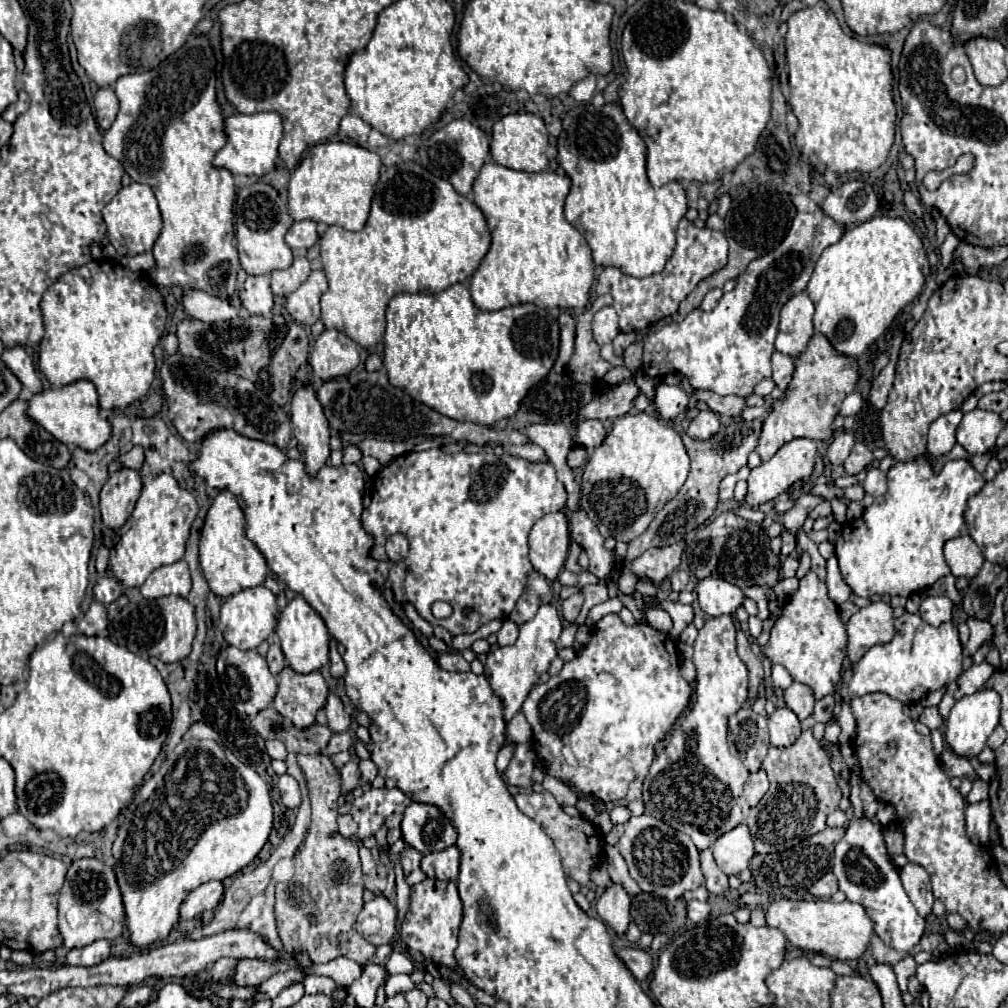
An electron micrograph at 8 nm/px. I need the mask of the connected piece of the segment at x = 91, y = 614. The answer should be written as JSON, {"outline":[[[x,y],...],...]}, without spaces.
{"outline":[[[92,602],[88,612],[84,614],[82,622],[78,624],[78,632],[86,634],[86,636],[96,636],[102,630],[106,630],[108,626],[108,618],[106,618],[106,608],[98,602]]]}

